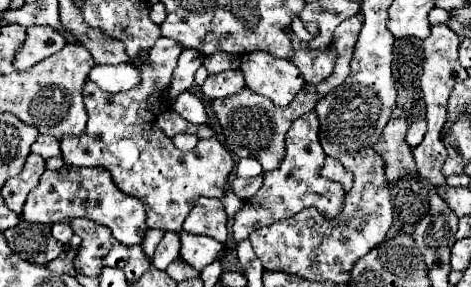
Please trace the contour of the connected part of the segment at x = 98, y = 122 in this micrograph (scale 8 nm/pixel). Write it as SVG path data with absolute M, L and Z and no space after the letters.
M159 38L149 50L147 62L141 64L139 86L129 92L109 94L87 80L87 86L83 90L85 108L89 114L87 128L79 138L61 140L61 152L67 166L101 166L109 170L113 182L121 192L143 202L149 228L173 232L181 230L197 196L221 198L225 180L235 166L233 156L217 142L215 136L205 140L201 138L191 152L181 152L175 148L173 140L167 138L159 126L155 126L157 116L151 108L149 96L169 86L181 52L183 50L179 42Z

